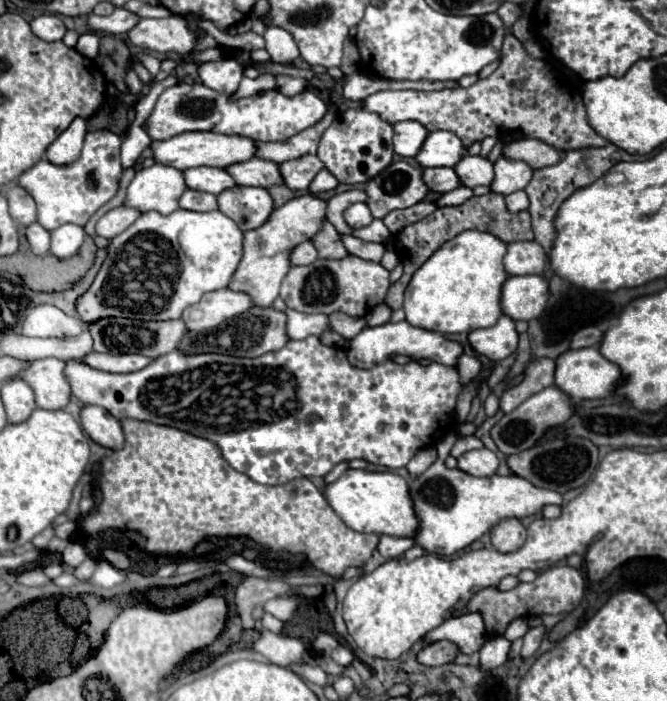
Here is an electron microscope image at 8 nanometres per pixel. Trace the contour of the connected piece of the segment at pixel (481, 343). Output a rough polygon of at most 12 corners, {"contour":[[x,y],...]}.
{"contour":[[502,315],[494,327],[470,331],[476,353],[502,361],[514,353],[518,333]]}

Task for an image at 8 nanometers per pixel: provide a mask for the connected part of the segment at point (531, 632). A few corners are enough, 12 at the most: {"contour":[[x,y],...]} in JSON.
{"contour":[[532,627],[524,635],[522,657],[532,657],[540,647],[546,627]]}

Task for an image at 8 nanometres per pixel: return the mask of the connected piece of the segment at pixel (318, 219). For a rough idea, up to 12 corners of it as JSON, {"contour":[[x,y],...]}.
{"contour":[[312,193],[278,207],[246,231],[230,289],[270,307],[290,253],[326,221]]}

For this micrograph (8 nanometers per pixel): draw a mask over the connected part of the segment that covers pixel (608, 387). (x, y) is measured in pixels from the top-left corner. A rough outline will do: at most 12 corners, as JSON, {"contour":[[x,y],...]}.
{"contour":[[596,347],[556,359],[554,385],[570,399],[612,395],[620,369]]}

